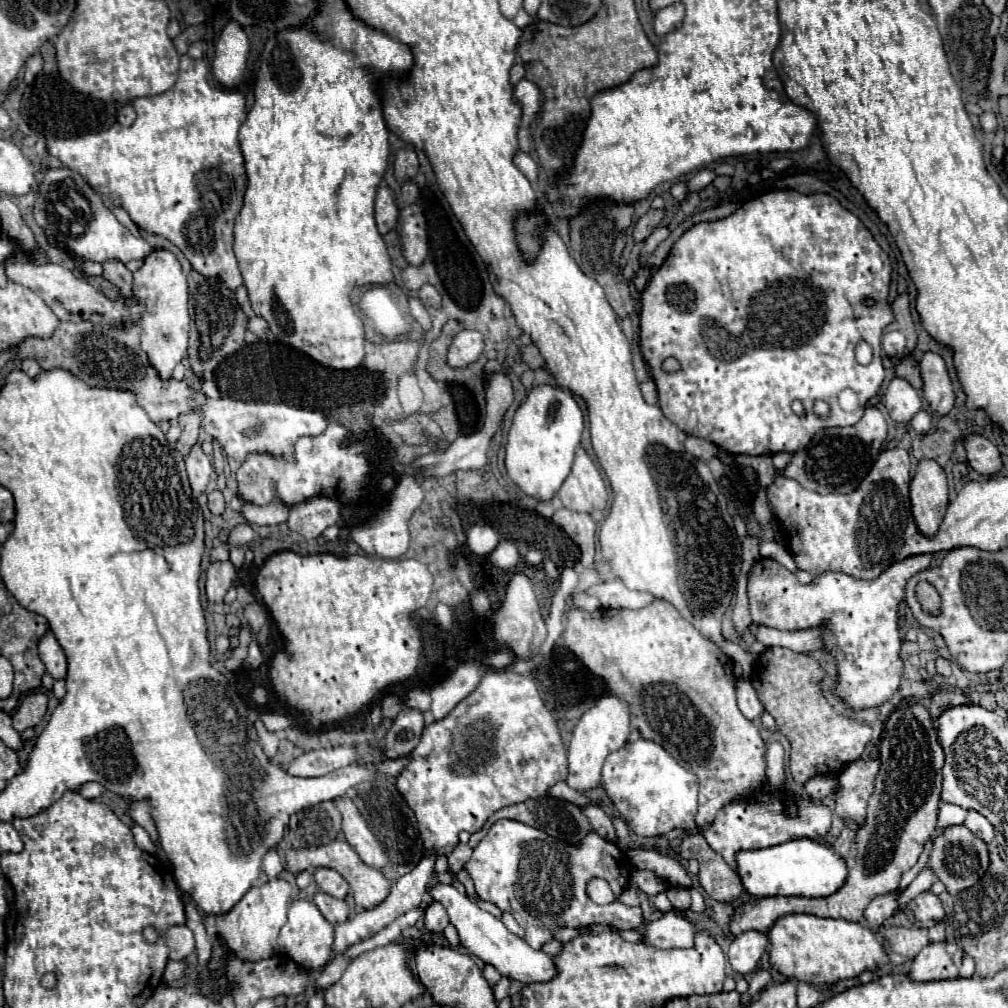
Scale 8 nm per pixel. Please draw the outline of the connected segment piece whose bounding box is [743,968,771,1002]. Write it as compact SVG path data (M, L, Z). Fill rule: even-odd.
M759 968L759 970L753 974L751 982L749 982L749 990L747 990L747 994L743 996L743 1002L749 1002L749 1000L751 1000L751 996L753 996L753 994L757 994L759 990L763 990L767 984L771 984L771 972L769 972L769 970Z

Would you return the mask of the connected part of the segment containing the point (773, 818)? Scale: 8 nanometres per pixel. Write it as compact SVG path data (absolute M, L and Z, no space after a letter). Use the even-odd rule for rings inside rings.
M779 742L769 744L767 748L767 790L759 794L755 802L731 802L725 808L719 810L715 822L703 830L703 836L707 844L723 856L723 860L735 870L735 854L741 850L759 850L759 848L771 848L795 838L811 838L819 840L827 834L831 826L831 810L823 806L821 802L817 804L815 800L801 800L797 798L797 808L799 814L795 818L789 818L785 814L785 804L783 804L783 790L785 790L785 766L783 766L783 746Z

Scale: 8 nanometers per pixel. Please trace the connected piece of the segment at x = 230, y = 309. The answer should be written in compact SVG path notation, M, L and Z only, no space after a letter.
M167 240L159 242L165 250L175 252L181 258L181 266L183 272L187 274L187 282L189 282L189 302L195 308L195 324L199 330L199 342L191 342L189 340L189 360L191 360L191 368L193 372L201 378L205 372L215 370L215 366L229 354L237 352L243 346L243 338L245 338L245 330L247 330L247 314L241 310L241 306L235 300L235 292L229 290L219 278L205 278L201 274L197 274L191 264L185 260L185 256L181 256L181 252Z

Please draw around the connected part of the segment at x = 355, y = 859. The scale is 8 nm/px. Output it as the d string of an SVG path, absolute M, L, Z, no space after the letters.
M333 840L331 844L325 844L325 846L319 846L319 848L313 848L313 850L289 850L287 852L287 864L289 864L289 870L291 872L301 872L301 870L307 870L307 868L317 868L317 866L327 866L327 868L335 868L351 886L351 892L355 896L355 904L365 908L365 910L371 910L375 906L379 906L387 894L389 894L389 886L391 882L385 878L385 874L377 868L371 868L367 866L359 854L347 844L347 842L341 842L341 840Z

